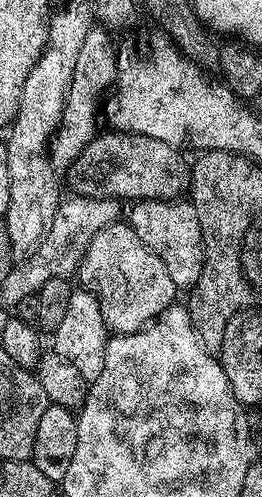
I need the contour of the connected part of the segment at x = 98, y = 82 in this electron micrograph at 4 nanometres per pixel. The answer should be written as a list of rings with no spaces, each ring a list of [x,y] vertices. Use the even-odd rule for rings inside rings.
[[[94,27],[91,31],[87,31],[87,39],[79,50],[79,59],[75,62],[75,75],[71,79],[69,93],[65,96],[65,110],[53,136],[48,141],[47,154],[54,170],[68,170],[70,163],[81,154],[83,147],[87,147],[87,143],[93,141],[98,132],[99,98],[117,80],[117,54],[115,44],[113,45],[109,36],[111,33],[108,28]]]

